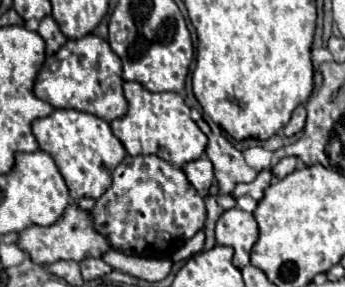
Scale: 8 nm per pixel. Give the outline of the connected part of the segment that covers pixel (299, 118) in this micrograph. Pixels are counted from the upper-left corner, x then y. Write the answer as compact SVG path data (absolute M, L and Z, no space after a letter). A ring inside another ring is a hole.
M297 106L293 116L291 116L291 120L289 120L289 124L283 128L283 134L285 136L295 136L297 132L301 132L303 126L305 126L305 118L307 118L305 106Z

